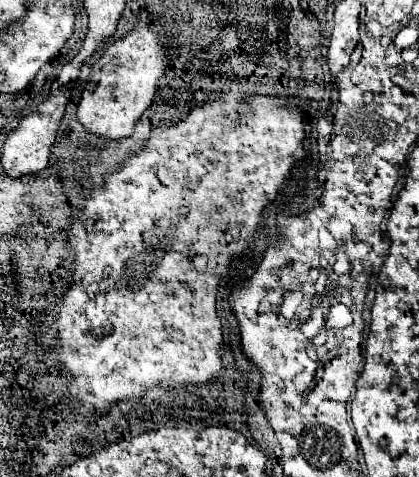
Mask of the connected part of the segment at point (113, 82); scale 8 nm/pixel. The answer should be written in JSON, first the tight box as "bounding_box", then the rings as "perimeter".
{"bounding_box":[77,27,167,139],"perimeter":[[[135,27],[125,37],[107,45],[105,53],[91,65],[89,89],[81,95],[77,109],[79,121],[87,131],[107,139],[121,139],[133,133],[135,121],[151,105],[157,91],[157,81],[165,77],[167,55],[159,41],[159,33],[149,27]]]}

